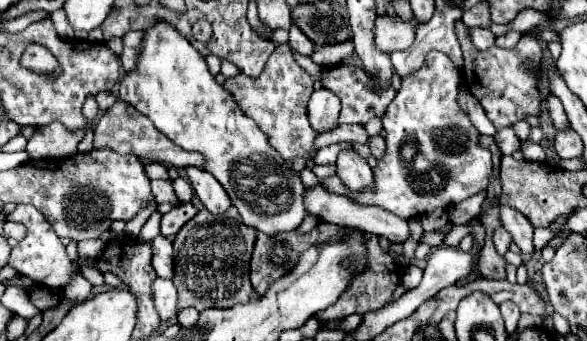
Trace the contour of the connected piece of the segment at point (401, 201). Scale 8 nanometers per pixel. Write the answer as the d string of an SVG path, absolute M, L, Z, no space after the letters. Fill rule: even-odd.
M428 52L428 58L424 60L424 66L418 68L416 72L408 74L402 78L402 88L398 90L396 98L390 102L384 114L384 128L388 132L386 136L386 154L378 160L376 168L372 170L374 174L374 186L364 188L360 192L352 192L348 186L340 184L340 178L330 176L322 184L328 188L332 194L344 194L346 198L352 198L356 204L364 206L378 206L384 210L390 210L392 214L398 214L400 218L416 218L422 216L434 208L448 208L454 206L468 196L474 196L482 190L488 188L490 174L492 174L492 154L488 148L480 146L480 132L476 126L470 122L468 114L462 110L458 104L458 92L460 92L460 76L456 68L452 66L452 60L444 56L442 52ZM416 142L418 152L410 164L402 162L400 152L406 144Z

